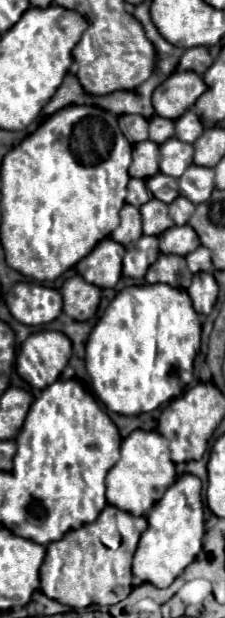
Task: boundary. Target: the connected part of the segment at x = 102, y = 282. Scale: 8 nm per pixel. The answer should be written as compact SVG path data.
M104 238L86 258L76 264L76 270L86 282L98 288L114 288L122 276L122 256L124 246L112 238Z

